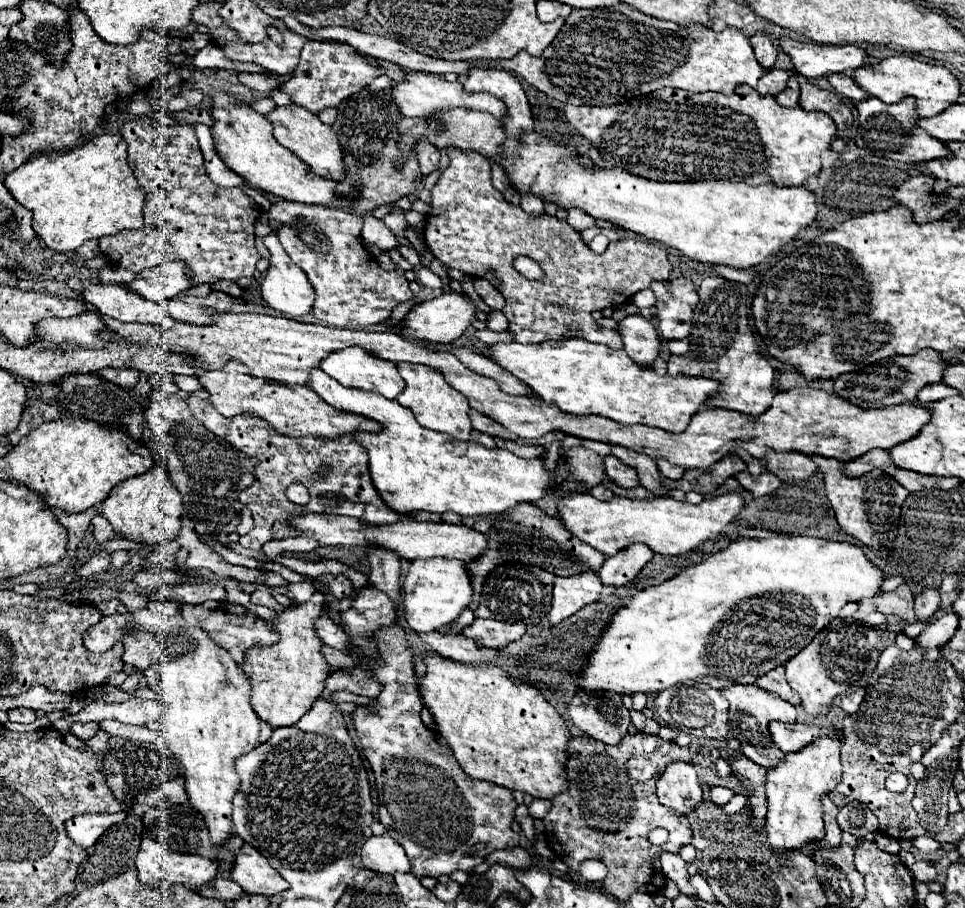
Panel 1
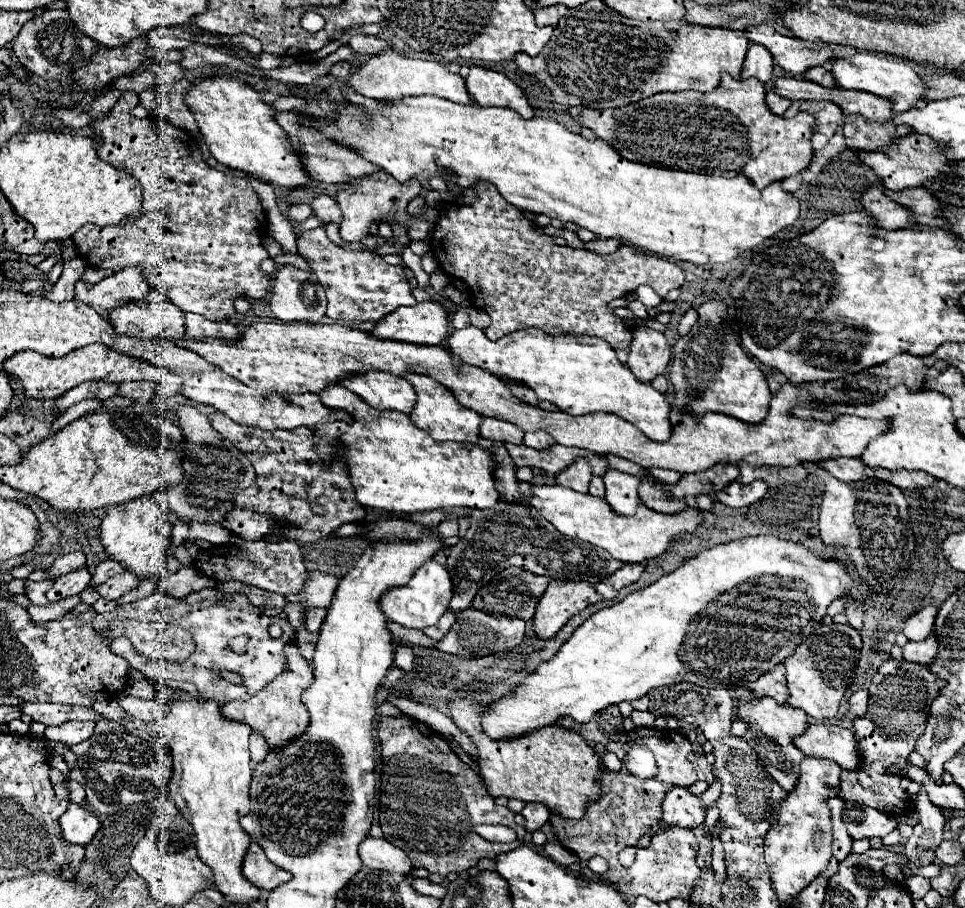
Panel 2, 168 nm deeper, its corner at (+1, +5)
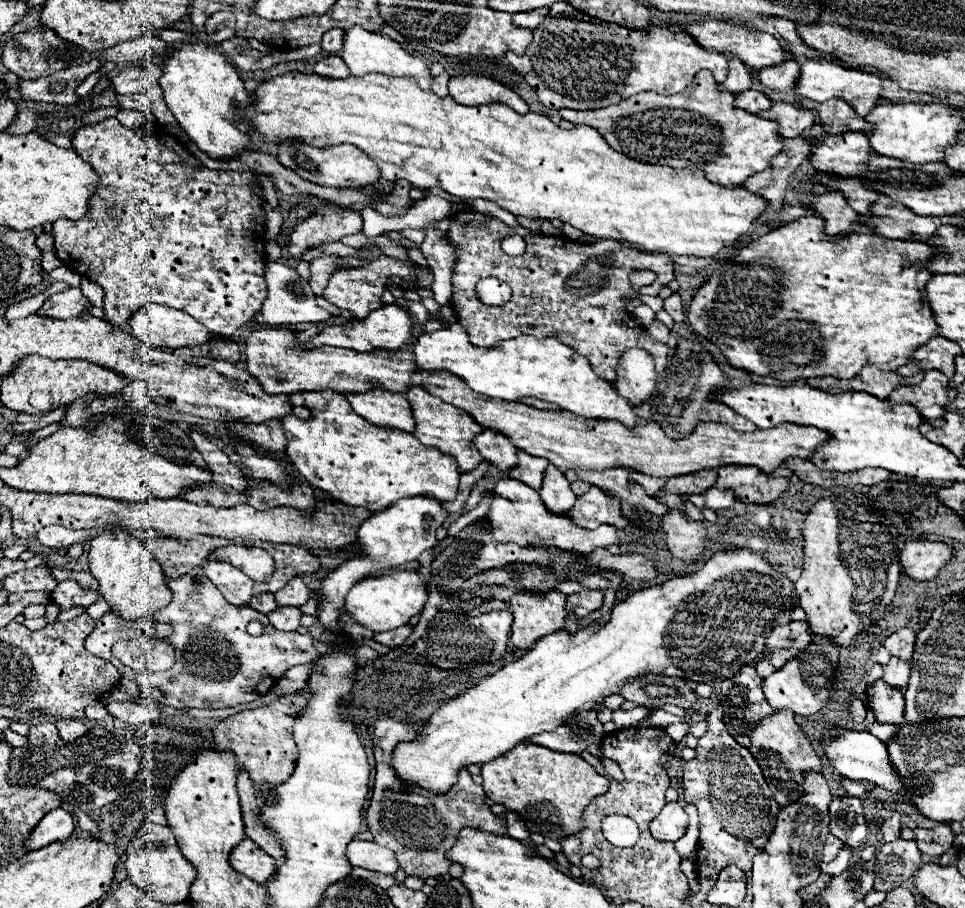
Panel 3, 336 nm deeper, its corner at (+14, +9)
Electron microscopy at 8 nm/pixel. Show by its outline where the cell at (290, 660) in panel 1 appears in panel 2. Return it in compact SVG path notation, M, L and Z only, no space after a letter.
M289 643L285 647L285 655L287 655L287 673L281 673L265 689L257 691L249 701L231 701L225 707L221 707L221 715L225 719L247 723L253 731L261 733L269 749L283 749L289 741L301 737L309 725L309 713L301 703L301 693L313 683L313 669L301 657L299 647L295 643Z

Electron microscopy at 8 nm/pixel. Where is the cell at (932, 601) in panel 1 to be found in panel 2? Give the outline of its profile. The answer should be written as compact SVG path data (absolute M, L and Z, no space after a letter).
M923 607L919 613L911 615L903 627L905 637L909 641L925 641L933 631L935 615L937 615L937 607Z

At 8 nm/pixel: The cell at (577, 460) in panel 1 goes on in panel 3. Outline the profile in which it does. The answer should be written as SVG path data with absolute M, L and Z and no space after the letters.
M554 465L546 467L544 483L542 483L542 489L538 493L544 501L544 505L554 513L570 511L574 501L576 501L576 495L570 489L570 481Z

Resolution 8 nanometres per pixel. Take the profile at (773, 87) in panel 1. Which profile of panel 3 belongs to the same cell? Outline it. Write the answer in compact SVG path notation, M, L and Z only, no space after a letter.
M800 97L800 105L818 113L820 123L828 135L842 135L848 131L864 131L864 133L872 131L872 125L868 125L866 119L860 119L860 115L852 109L852 105L840 101L840 97L828 99L824 103L816 103L816 101L808 101L806 97Z

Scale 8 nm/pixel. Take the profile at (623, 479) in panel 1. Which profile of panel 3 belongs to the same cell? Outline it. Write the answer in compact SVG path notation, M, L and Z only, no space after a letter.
M596 485L576 499L576 505L570 509L570 517L584 529L596 529L602 523L610 523L620 529L628 525L628 519L622 515L620 501L616 501L604 489L596 489Z

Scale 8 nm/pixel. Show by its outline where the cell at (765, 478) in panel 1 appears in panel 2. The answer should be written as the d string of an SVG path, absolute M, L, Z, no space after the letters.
M739 481L729 483L721 493L715 495L715 499L727 507L741 509L747 505L753 505L767 493L767 485L763 481L753 481L749 485L741 485Z

